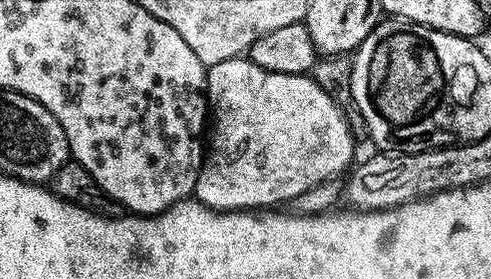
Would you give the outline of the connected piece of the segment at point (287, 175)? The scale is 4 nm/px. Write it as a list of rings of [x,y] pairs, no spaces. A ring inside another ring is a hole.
[[[236,56],[208,65],[207,108],[211,113],[211,135],[201,162],[195,196],[209,208],[263,210],[277,206],[280,200],[291,201],[319,182],[340,177],[340,172],[344,173],[354,163],[355,137],[345,113],[316,84],[312,75],[292,76],[263,70],[263,66],[255,66],[253,60]]]

